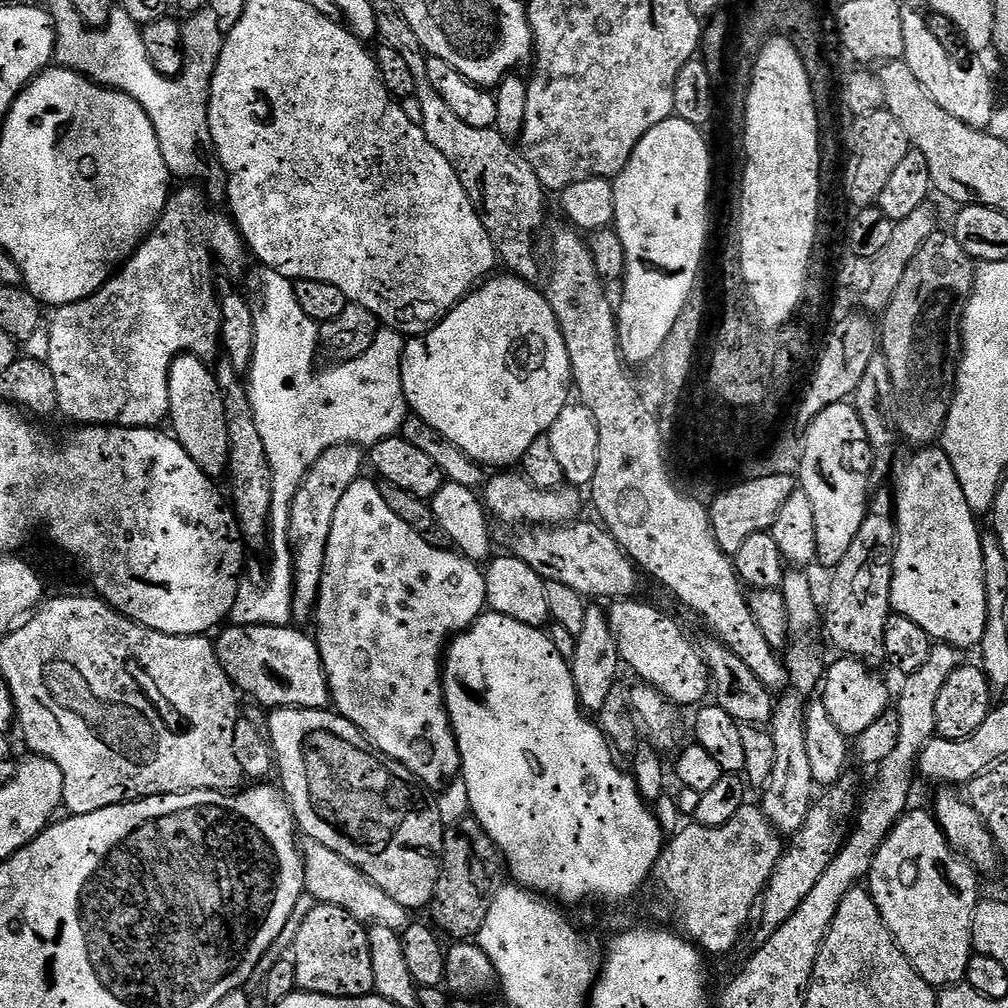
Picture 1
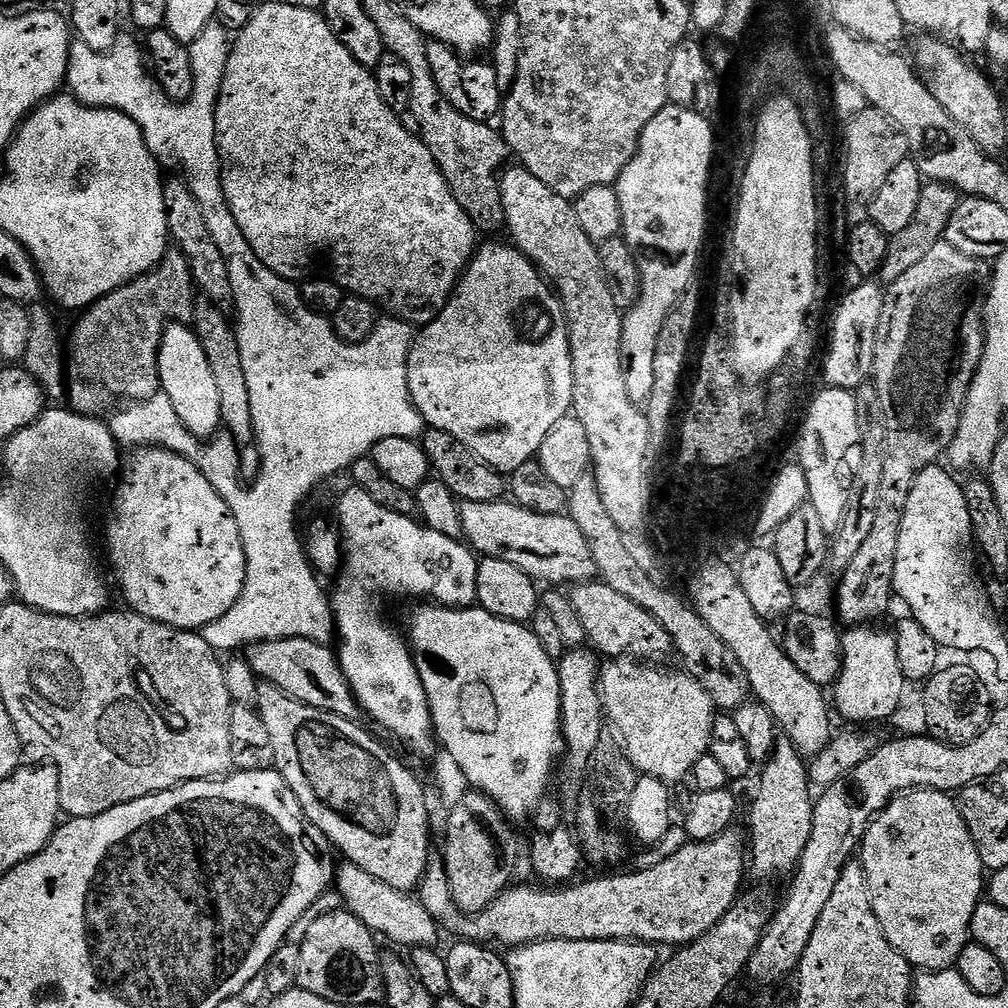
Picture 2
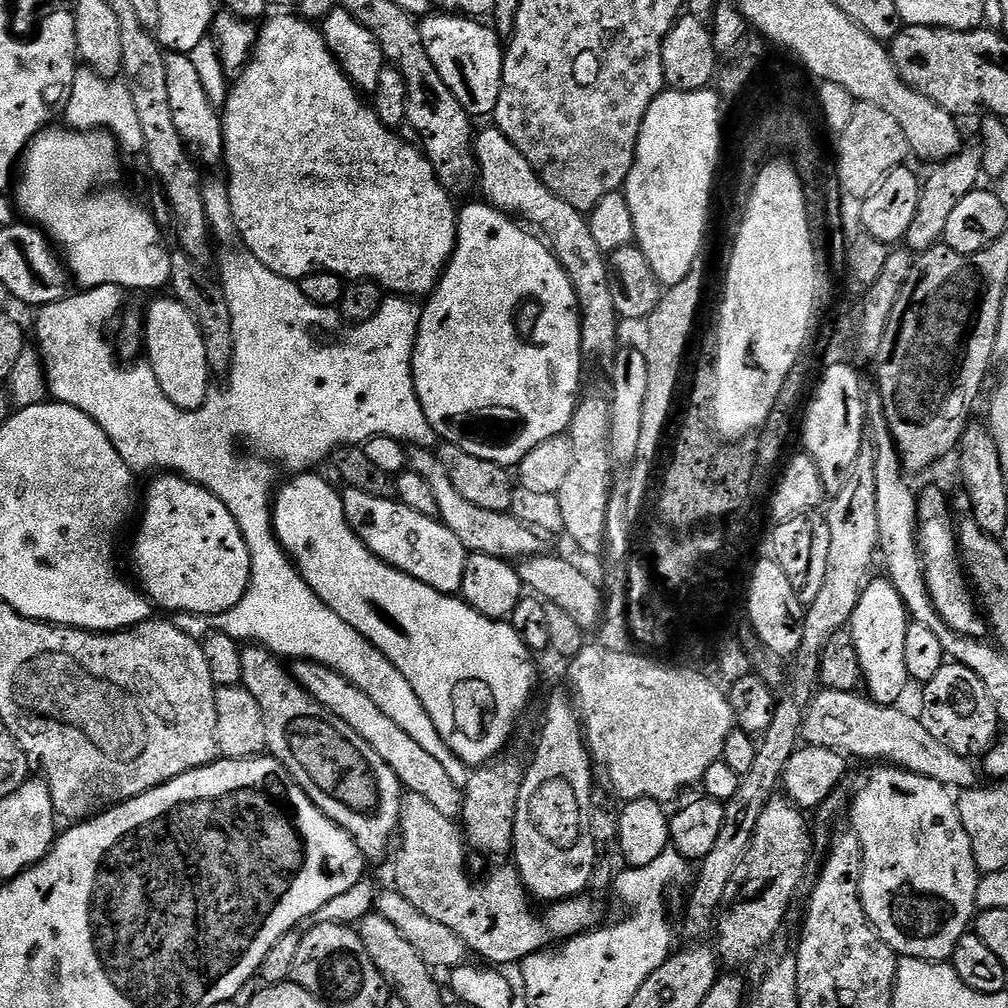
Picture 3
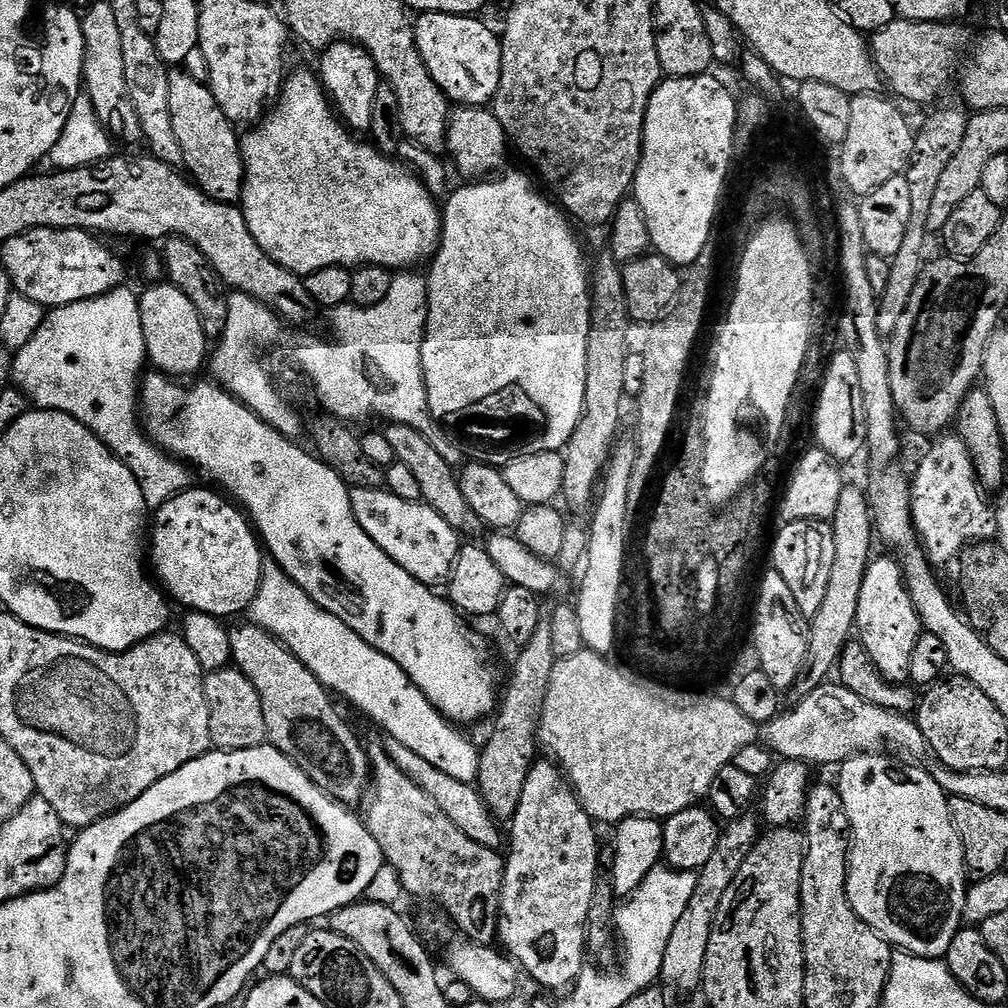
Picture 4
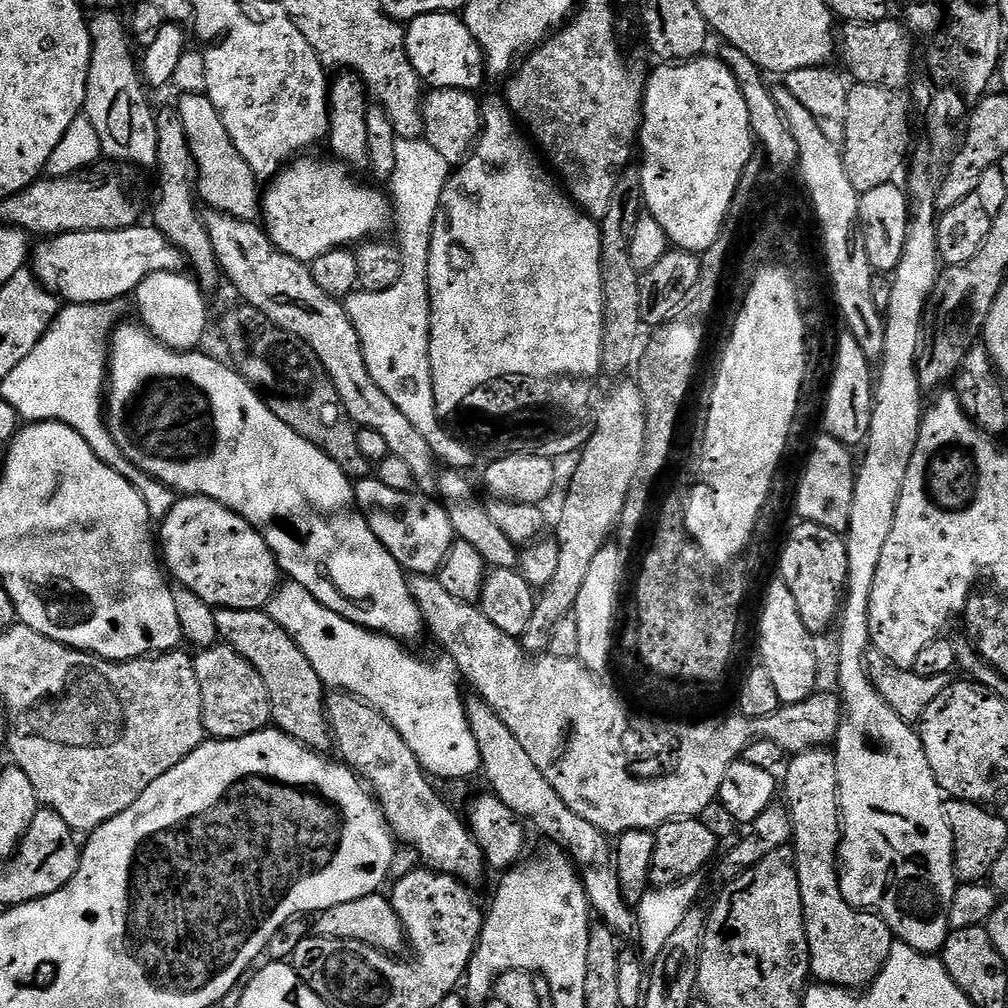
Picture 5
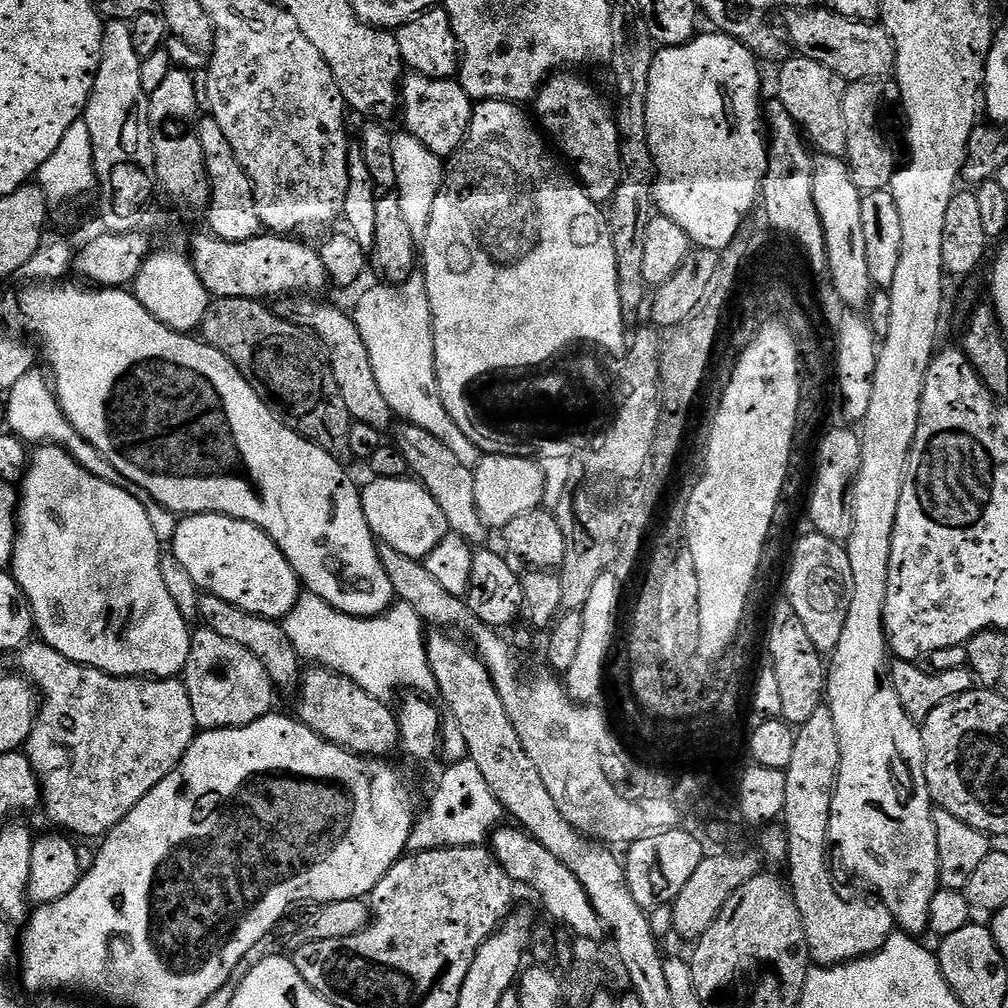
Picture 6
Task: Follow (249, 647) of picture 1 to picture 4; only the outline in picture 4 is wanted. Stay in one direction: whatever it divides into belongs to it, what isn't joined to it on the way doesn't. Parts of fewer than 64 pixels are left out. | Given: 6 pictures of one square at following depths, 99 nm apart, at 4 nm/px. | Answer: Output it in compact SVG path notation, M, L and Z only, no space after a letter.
M388 738L383 741L383 745L390 759L398 766L398 770L402 770L402 774L406 774L406 778L410 778L414 786L422 786L422 790L426 790L426 794L430 794L430 798L434 798L435 804L442 809L442 814L446 814L446 818L450 818L450 822L454 822L454 826L458 826L458 830L462 830L466 838L474 838L474 842L478 842L478 846L483 848L501 847L501 821L496 819L475 784L458 782L458 778L450 778L450 774L437 770L431 762L426 762L419 754L414 754L410 746L402 746L402 742Z

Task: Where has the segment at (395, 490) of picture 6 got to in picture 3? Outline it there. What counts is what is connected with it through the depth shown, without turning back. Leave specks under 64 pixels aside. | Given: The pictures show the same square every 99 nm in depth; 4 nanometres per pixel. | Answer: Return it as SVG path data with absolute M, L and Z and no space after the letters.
M344 488L342 495L349 526L379 560L410 574L418 582L426 582L434 590L459 593L470 553L437 517L423 516L397 499L374 498L362 494L362 490Z

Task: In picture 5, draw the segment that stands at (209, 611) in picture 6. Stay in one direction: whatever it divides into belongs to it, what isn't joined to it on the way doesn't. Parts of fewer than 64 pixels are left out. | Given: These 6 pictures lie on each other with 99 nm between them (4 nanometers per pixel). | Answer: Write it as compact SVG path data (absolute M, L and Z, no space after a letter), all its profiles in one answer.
M215 609L219 639L233 648L266 682L266 694L270 694L272 724L313 752L327 753L333 747L332 728L328 725L326 711L326 685L314 674L314 666L306 654L298 650L294 638L270 618L267 610Z

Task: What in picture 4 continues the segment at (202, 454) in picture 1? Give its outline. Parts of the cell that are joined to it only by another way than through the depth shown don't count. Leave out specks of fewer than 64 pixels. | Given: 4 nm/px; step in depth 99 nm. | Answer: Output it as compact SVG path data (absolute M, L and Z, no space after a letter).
M156 282L148 287L152 288L146 289L142 294L139 293L138 299L140 301L140 313L142 314L142 334L146 338L146 350L148 351L147 359L150 361L151 367L153 364L153 366L156 367L153 369L155 369L157 373L163 374L169 378L184 378L180 376L192 375L192 377L195 377L197 375L195 372L198 371L203 364L205 367L206 361L209 359L210 348L208 352L208 344L210 344L210 340L209 337L205 336L204 331L202 330L202 322L198 318L198 310L194 310L194 302L190 302L190 298L186 298L186 294L182 294L182 290L178 290L173 284L167 282Z

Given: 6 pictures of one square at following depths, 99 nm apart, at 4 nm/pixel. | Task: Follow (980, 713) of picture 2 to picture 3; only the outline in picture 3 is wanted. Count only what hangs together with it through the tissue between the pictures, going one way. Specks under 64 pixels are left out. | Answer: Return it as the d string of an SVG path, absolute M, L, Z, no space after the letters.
M945 662L942 670L938 670L938 674L934 674L934 678L930 678L930 682L923 685L921 692L924 693L920 696L918 719L922 726L926 726L926 730L930 730L933 738L938 738L938 742L942 742L942 746L954 750L954 754L959 756L980 758L996 743L1002 725L994 710L994 702L990 702L990 694L986 694L986 686L982 686L982 678L978 678L974 670L955 662Z

